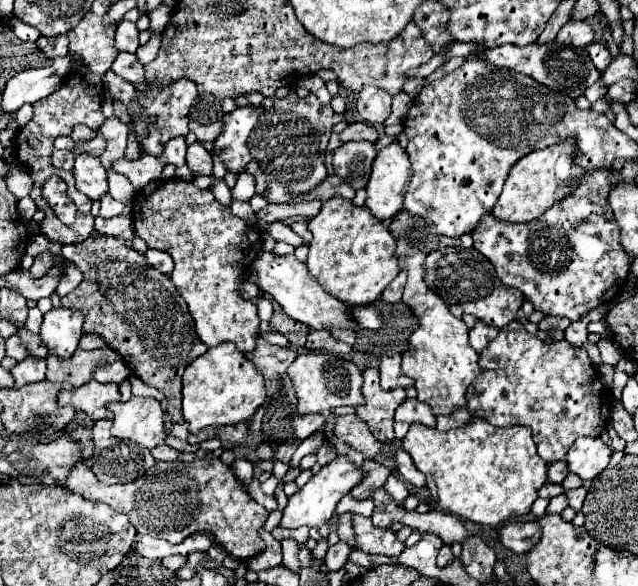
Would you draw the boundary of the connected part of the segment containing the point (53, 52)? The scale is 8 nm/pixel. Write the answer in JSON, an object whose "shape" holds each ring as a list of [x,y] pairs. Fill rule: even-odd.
{"shape":[[[45,36],[43,38],[39,38],[37,40],[37,46],[41,48],[41,52],[45,54],[45,56],[49,56],[49,58],[59,58],[59,56],[67,56],[67,52],[69,52],[69,40],[67,40],[67,36],[57,36],[57,38],[51,38],[51,40],[47,40]]]}

